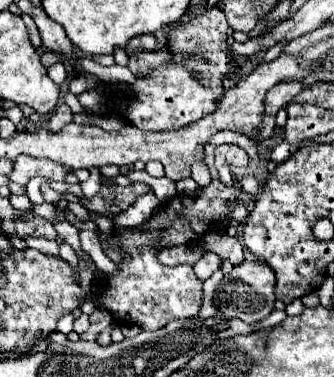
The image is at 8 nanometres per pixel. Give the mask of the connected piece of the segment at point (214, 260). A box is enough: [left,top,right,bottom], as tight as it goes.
[194,251,222,281]

